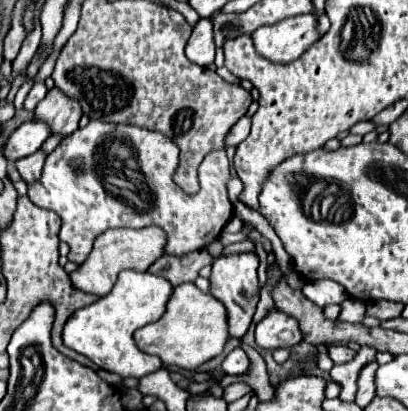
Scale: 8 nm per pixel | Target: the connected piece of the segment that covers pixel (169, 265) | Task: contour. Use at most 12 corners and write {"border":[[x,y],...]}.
{"border":[[207,250],[161,256],[149,272],[173,286],[193,282],[213,262]]}

